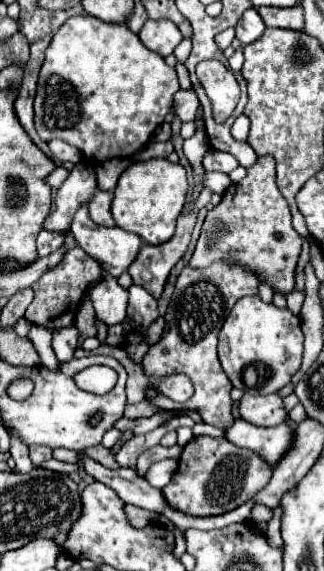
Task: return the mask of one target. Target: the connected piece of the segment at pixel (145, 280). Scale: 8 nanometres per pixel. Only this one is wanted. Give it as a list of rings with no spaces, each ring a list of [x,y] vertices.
[[[204,189],[204,191],[200,193],[200,199],[198,199],[198,203],[196,203],[194,211],[192,211],[190,215],[180,215],[180,217],[178,217],[176,233],[174,233],[174,237],[172,237],[170,241],[166,241],[166,243],[162,243],[162,245],[156,245],[156,247],[152,247],[152,245],[142,245],[142,249],[140,249],[140,253],[138,253],[138,257],[134,259],[134,263],[132,263],[132,265],[130,265],[130,269],[128,269],[128,273],[132,275],[134,285],[140,285],[140,287],[148,289],[148,293],[152,293],[152,297],[156,297],[156,299],[162,295],[164,283],[166,283],[166,279],[168,279],[168,275],[170,275],[170,269],[176,265],[176,261],[180,261],[180,259],[182,259],[182,255],[184,255],[184,253],[186,253],[186,249],[188,249],[190,235],[192,235],[194,221],[196,221],[196,213],[198,213],[198,209],[200,209],[200,207],[204,207],[206,203],[210,203],[212,193],[214,193],[212,189]]]

